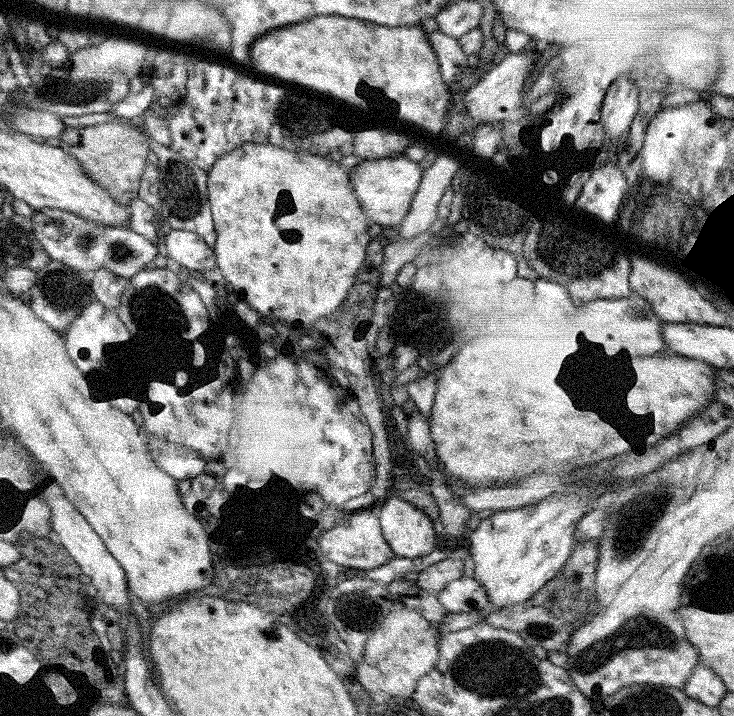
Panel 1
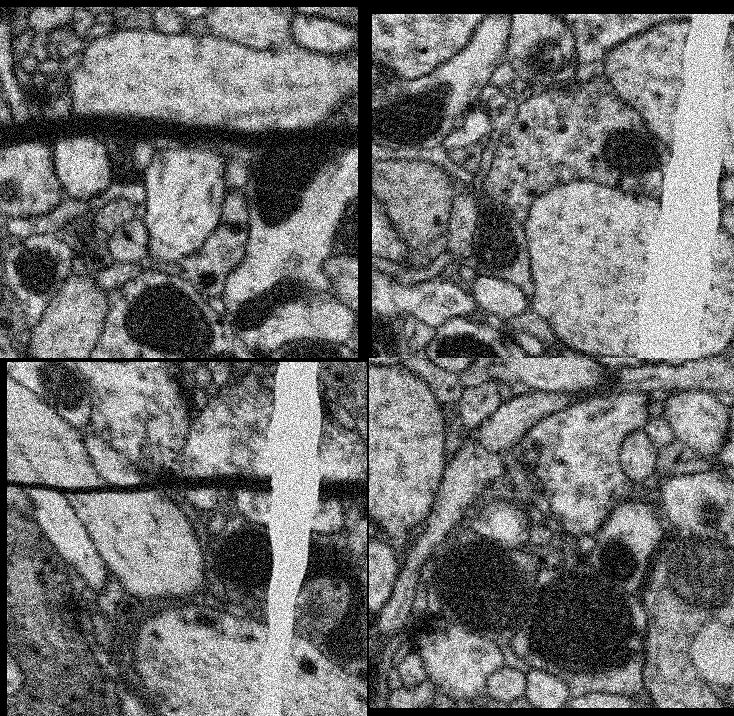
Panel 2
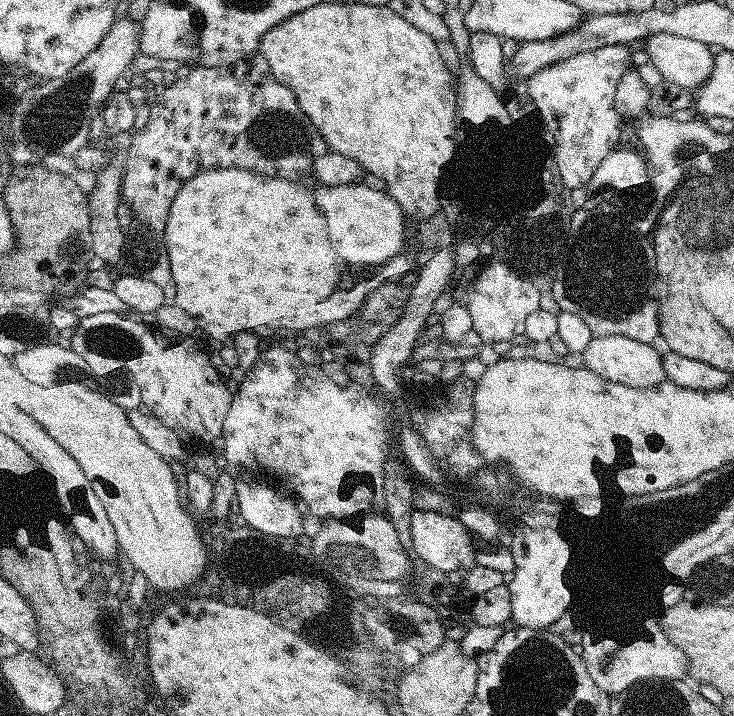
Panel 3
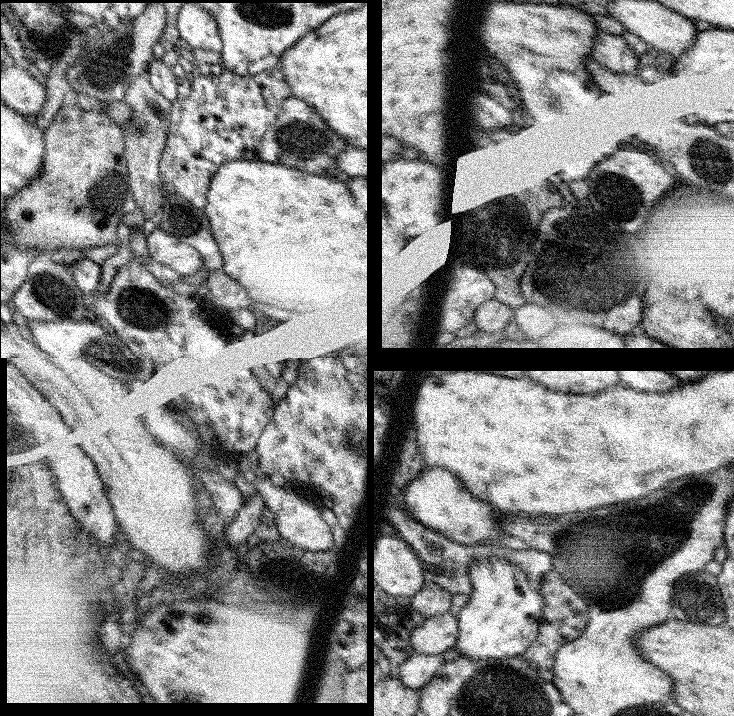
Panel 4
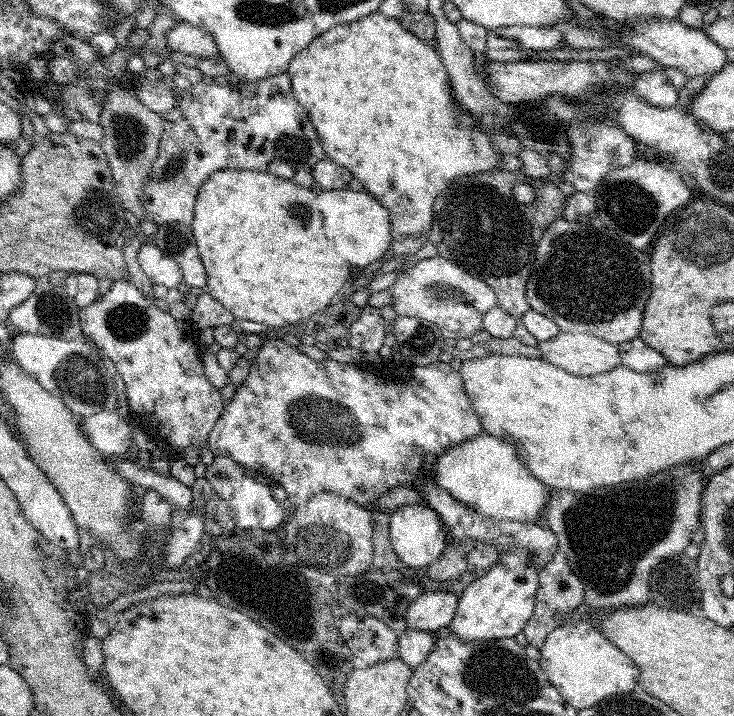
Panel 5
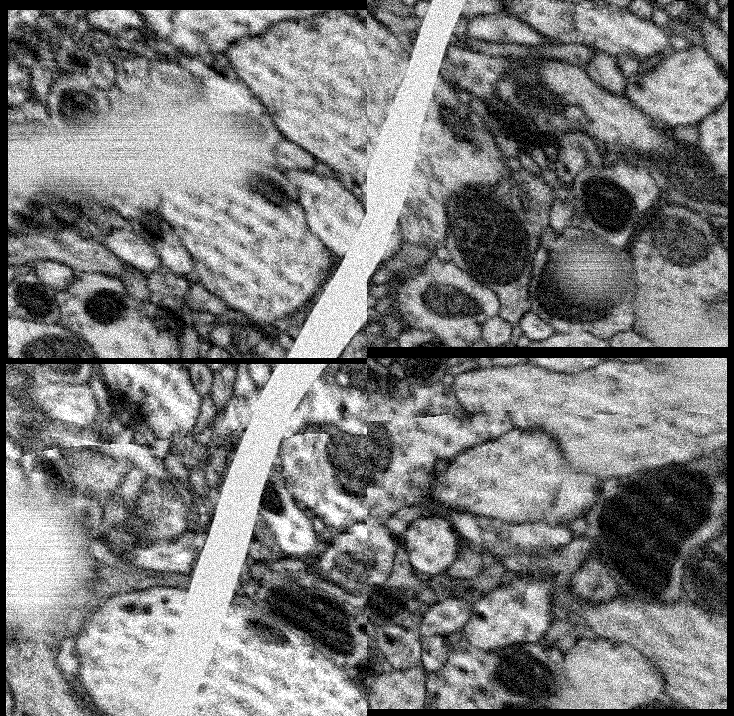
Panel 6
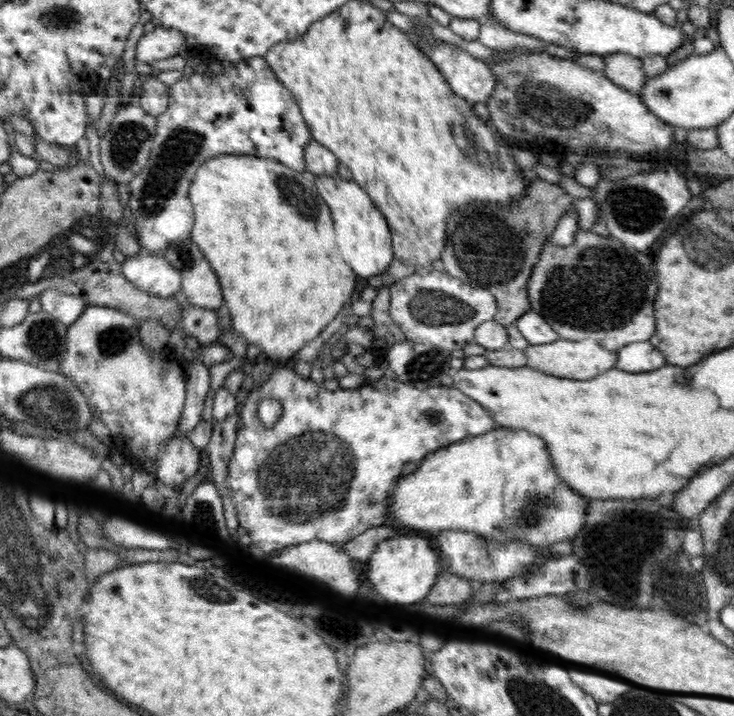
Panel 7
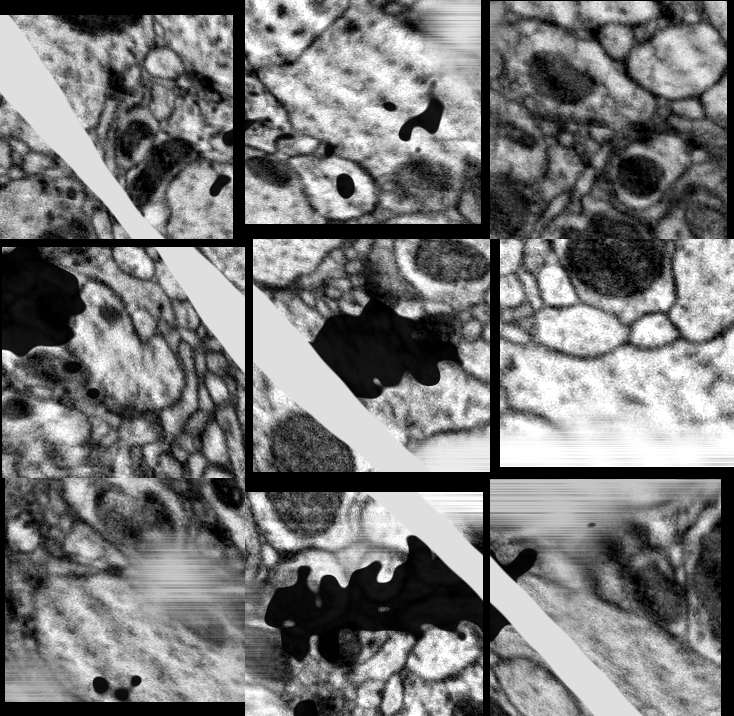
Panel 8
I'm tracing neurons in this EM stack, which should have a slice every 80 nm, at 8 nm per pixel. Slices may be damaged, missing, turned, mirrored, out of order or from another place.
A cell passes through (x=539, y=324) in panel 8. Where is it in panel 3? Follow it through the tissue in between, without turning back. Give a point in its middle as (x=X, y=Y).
(x=620, y=360)

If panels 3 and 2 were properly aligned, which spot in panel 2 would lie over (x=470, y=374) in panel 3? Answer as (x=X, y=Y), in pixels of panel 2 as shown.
(x=70, y=53)

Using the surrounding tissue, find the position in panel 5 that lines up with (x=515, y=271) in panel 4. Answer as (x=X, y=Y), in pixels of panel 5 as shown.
(x=517, y=281)

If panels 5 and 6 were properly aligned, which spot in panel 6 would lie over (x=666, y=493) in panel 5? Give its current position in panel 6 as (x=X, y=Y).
(x=712, y=472)

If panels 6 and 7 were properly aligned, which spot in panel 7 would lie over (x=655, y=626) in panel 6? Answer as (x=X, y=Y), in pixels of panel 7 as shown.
(x=635, y=639)

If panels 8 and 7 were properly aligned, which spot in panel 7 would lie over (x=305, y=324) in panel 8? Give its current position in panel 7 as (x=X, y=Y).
(x=292, y=396)

